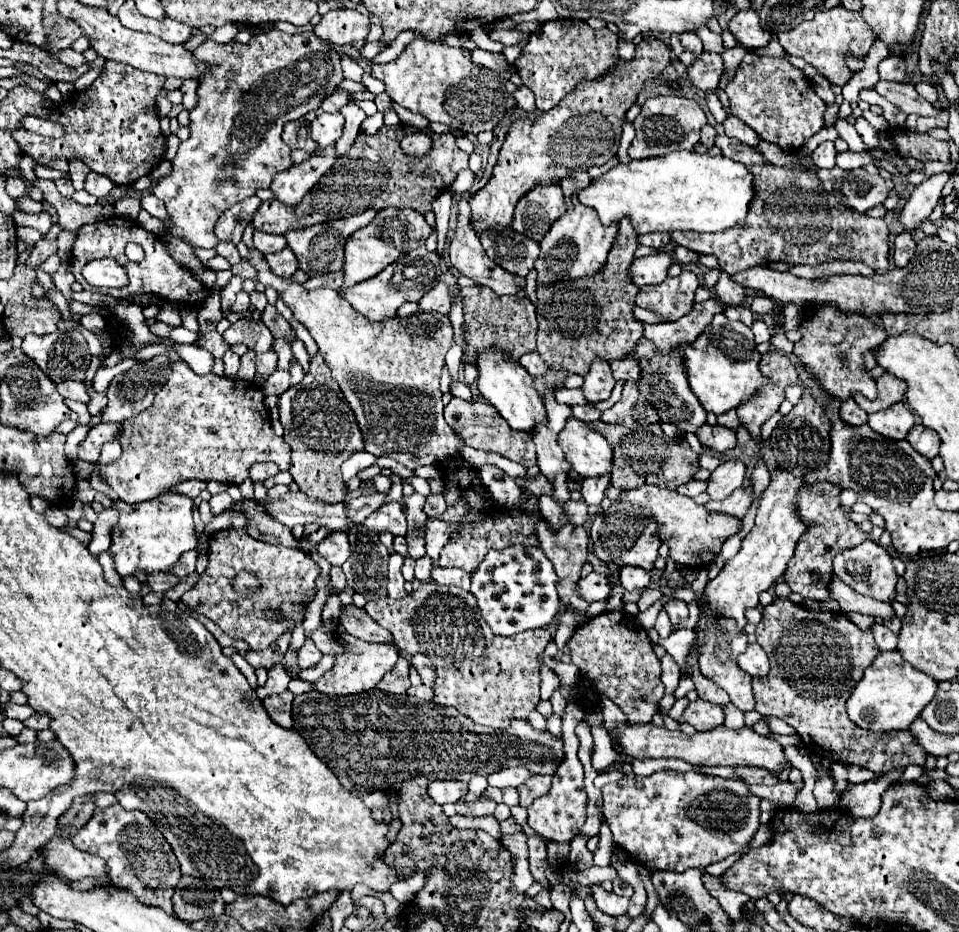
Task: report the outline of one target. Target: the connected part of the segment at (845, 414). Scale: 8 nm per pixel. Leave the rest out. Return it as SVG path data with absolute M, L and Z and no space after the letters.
M853 399L841 405L839 415L841 415L841 419L843 419L845 423L849 423L851 427L859 427L859 425L865 425L865 423L867 423L867 413L863 413L863 409L859 409Z

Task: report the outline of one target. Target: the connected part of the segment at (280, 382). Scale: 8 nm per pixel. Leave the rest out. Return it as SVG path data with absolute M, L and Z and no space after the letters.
M275 369L273 375L265 381L265 385L261 387L265 397L267 395L281 395L289 389L289 371L281 371L281 369Z

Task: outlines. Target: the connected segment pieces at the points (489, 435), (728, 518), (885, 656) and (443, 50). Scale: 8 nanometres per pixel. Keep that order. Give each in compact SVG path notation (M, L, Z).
M451 397L449 405L445 407L445 421L463 439L463 443L473 449L499 453L511 461L521 463L523 467L531 467L537 463L535 445L533 445L531 435L515 433L507 425L507 421L503 421L503 417L499 417L499 411L493 405L489 405L487 401L463 401L463 399Z
M643 485L639 489L623 491L619 499L631 501L633 505L639 507L647 507L651 511L651 515L661 525L659 531L661 541L669 545L669 557L685 567L693 567L693 569L707 567L719 555L723 541L741 531L741 519L725 513L707 511L703 505L697 505L691 497L683 497L677 491L669 491L669 489L659 489L657 485Z
M899 651L895 653L879 653L869 669L865 669L863 679L853 689L851 697L847 699L847 713L849 719L867 731L885 733L885 731L905 731L909 725L921 715L927 703L933 699L937 681L931 681L925 673L913 669Z
M423 37L413 39L395 61L371 65L371 75L381 79L387 87L387 95L411 113L419 113L431 123L445 123L473 135L491 131L507 115L507 111L515 109L513 91L517 87L509 79L475 67L467 49L423 41Z

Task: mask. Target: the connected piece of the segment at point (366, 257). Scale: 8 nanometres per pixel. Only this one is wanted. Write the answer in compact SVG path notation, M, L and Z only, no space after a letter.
M395 207L381 209L369 225L365 225L349 235L349 239L345 243L345 263L343 263L341 289L353 287L355 283L361 283L361 281L375 277L387 265L397 261L401 255L409 253L411 249L417 249L419 245L425 245L425 241L431 233L433 233L433 227L429 227L425 217L415 209L395 209Z

